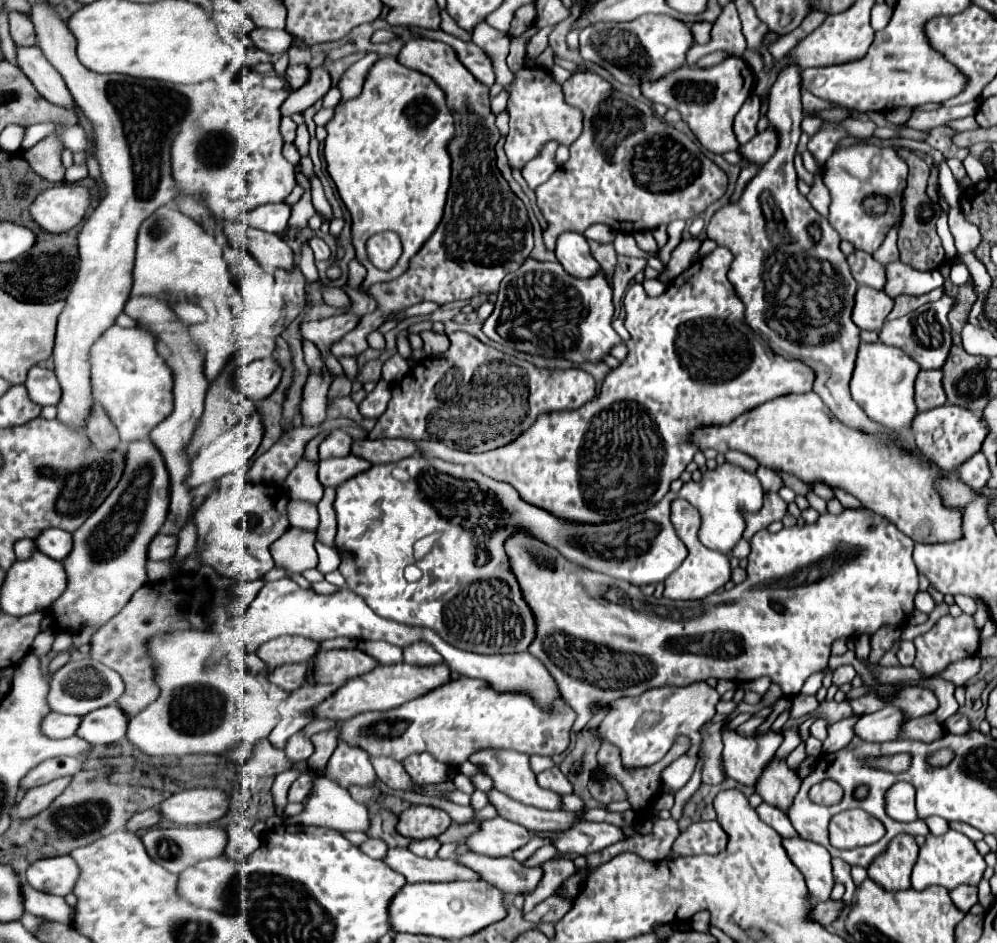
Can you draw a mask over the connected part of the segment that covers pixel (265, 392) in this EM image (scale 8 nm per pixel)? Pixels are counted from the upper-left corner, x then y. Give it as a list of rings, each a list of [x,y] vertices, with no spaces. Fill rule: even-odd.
[[[271,359],[251,361],[249,365],[236,369],[234,373],[235,390],[249,397],[249,401],[263,401],[273,393],[281,379],[281,367]]]

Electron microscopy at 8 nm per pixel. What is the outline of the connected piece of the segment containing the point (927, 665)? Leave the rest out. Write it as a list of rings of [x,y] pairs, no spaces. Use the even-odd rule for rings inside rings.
[[[965,613],[959,615],[959,617],[945,615],[927,633],[915,637],[913,643],[917,647],[917,657],[913,661],[913,667],[923,677],[931,677],[933,673],[939,673],[941,669],[945,669],[951,661],[975,655],[979,649],[979,631],[975,629],[975,623],[973,623],[971,615],[965,615]]]

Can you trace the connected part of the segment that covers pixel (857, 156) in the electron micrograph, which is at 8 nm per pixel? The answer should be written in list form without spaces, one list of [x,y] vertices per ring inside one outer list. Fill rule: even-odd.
[[[855,145],[847,149],[837,149],[823,165],[823,183],[831,193],[831,209],[829,209],[831,227],[841,235],[841,239],[851,241],[857,249],[873,253],[885,239],[889,227],[901,215],[905,179],[907,179],[907,163],[901,161],[901,157],[891,147]],[[869,195],[883,195],[891,199],[883,215],[865,211],[863,201]]]

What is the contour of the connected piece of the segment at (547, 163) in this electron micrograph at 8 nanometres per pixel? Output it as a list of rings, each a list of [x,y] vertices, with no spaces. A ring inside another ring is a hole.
[[[554,140],[545,143],[545,147],[541,149],[541,153],[539,153],[535,159],[531,159],[531,161],[521,169],[525,181],[529,183],[531,189],[535,189],[537,185],[545,183],[545,181],[555,173],[555,169],[557,169],[557,165],[555,165],[555,152],[558,147],[559,143]]]

